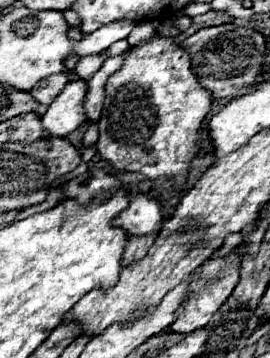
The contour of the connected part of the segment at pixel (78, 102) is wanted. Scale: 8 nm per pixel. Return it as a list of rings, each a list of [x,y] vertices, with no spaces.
[[[74,80],[58,94],[58,98],[48,106],[42,116],[42,128],[48,138],[66,138],[80,124],[84,124],[84,94],[86,82]]]

